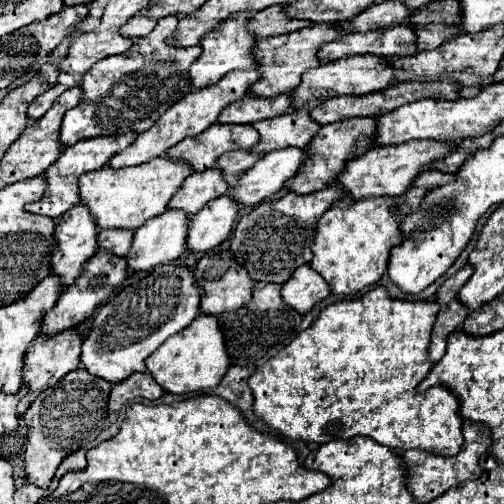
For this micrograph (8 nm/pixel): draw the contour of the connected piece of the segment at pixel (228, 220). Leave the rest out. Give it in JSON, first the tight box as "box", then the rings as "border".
{"box":[186,194,240,252],"border":[[[224,194],[208,202],[208,206],[204,206],[200,212],[192,216],[186,240],[188,248],[194,252],[206,252],[224,242],[232,232],[238,210],[240,204],[230,194]]]}

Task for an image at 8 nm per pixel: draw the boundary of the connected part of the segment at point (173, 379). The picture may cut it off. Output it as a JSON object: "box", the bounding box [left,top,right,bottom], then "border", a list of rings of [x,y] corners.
{"box":[146,314,230,394],"border":[[[200,314],[194,322],[182,330],[180,334],[168,338],[154,354],[146,360],[146,368],[154,376],[154,380],[172,394],[196,392],[214,388],[220,384],[222,376],[226,374],[230,362],[228,352],[224,350],[224,334],[220,334],[220,324],[216,316]]]}

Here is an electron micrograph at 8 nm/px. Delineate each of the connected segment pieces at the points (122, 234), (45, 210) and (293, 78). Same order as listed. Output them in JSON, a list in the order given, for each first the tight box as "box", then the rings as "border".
[{"box":[98,230,132,256],"border":[[[100,230],[98,244],[116,256],[126,256],[132,248],[132,234],[132,230]]]},{"box":[26,132,136,218],"border":[[[128,132],[128,134],[114,134],[114,136],[104,136],[104,138],[86,138],[84,142],[76,142],[76,146],[68,146],[62,150],[60,158],[44,172],[46,180],[48,180],[48,188],[44,192],[44,196],[38,202],[26,204],[26,210],[32,214],[42,214],[42,216],[50,216],[50,218],[58,218],[60,214],[64,214],[66,210],[70,210],[72,206],[76,206],[80,202],[80,194],[78,194],[78,178],[84,172],[90,170],[100,170],[104,168],[114,154],[122,152],[126,146],[130,146],[136,140],[136,132]]]},{"box":[250,24,344,98],"border":[[[314,24],[310,28],[304,30],[294,30],[282,36],[270,36],[270,38],[262,38],[256,42],[256,58],[260,62],[260,72],[262,78],[260,82],[256,82],[250,92],[262,98],[272,98],[278,94],[288,94],[290,90],[298,88],[300,78],[304,72],[318,68],[322,62],[318,58],[318,50],[320,46],[340,38],[344,32],[336,26],[336,24]]]}]

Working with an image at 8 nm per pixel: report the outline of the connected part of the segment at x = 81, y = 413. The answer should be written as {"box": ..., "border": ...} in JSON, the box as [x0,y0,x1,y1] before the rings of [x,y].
{"box":[24,368,112,488],"border":[[[78,368],[70,374],[66,374],[58,384],[46,388],[26,410],[26,418],[24,424],[28,426],[28,440],[26,440],[26,452],[24,452],[24,468],[26,468],[26,478],[28,482],[46,488],[58,468],[58,464],[62,462],[62,458],[82,446],[88,446],[104,428],[106,428],[106,418],[108,418],[108,394],[112,384],[104,382],[102,378],[92,378],[88,380],[88,376],[84,378],[86,370]]]}

